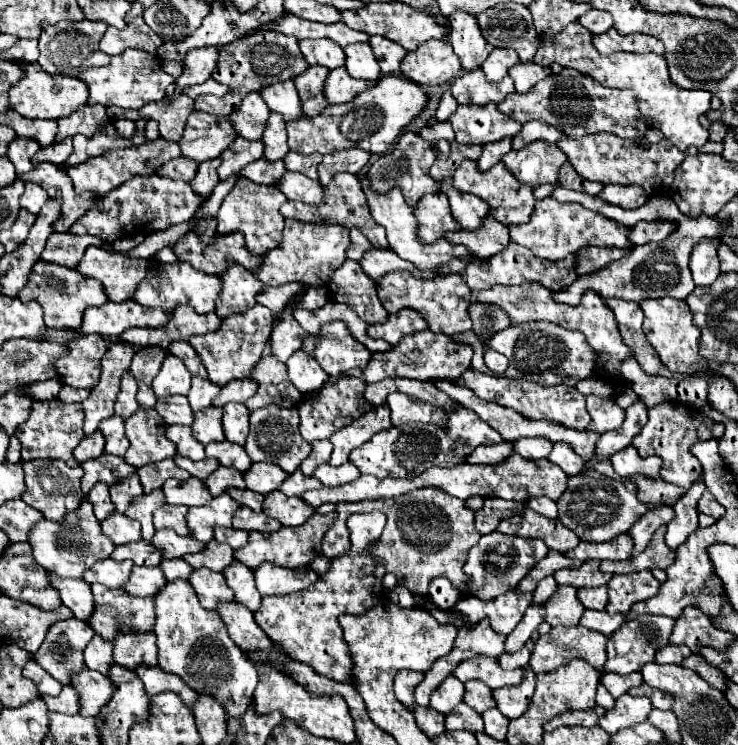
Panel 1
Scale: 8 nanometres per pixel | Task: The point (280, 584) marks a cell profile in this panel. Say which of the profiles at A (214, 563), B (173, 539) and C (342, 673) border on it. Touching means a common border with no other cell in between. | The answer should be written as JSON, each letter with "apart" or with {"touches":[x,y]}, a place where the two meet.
{"A":"apart","B":"apart","C":{"touches":[292,593]}}

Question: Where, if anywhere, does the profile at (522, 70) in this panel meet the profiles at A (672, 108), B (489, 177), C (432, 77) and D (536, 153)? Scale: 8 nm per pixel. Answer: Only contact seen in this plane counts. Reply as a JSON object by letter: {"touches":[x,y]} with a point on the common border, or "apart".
{"A":{"touches":[540,64]},"B":"apart","C":"apart","D":"apart"}

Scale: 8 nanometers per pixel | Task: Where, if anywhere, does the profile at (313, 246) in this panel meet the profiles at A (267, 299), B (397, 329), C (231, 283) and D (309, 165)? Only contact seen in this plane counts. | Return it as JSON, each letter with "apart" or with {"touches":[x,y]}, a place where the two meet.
{"A":{"touches":[287,283]},"B":"apart","C":{"touches":[258,278]},"D":"apart"}

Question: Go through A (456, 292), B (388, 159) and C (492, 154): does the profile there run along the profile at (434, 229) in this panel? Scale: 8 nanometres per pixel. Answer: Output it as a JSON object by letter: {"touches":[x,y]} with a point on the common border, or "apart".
{"A":"apart","B":{"touches":[424,196]},"C":"apart"}

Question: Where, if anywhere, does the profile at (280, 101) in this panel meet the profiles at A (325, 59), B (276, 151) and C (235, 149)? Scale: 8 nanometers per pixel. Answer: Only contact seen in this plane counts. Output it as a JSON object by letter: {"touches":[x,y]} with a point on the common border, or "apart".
{"A":"apart","B":{"touches":[280,116]},"C":"apart"}

